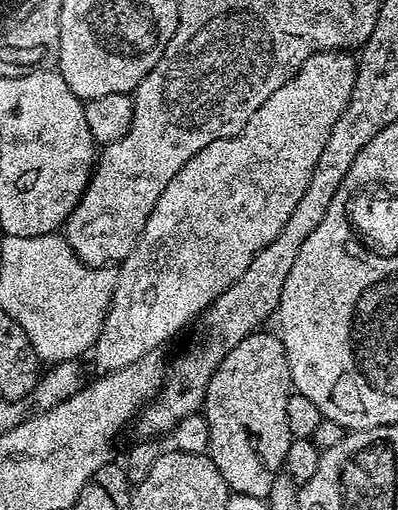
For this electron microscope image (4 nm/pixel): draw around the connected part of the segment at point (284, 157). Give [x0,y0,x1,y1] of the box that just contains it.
[92,51,358,374]

